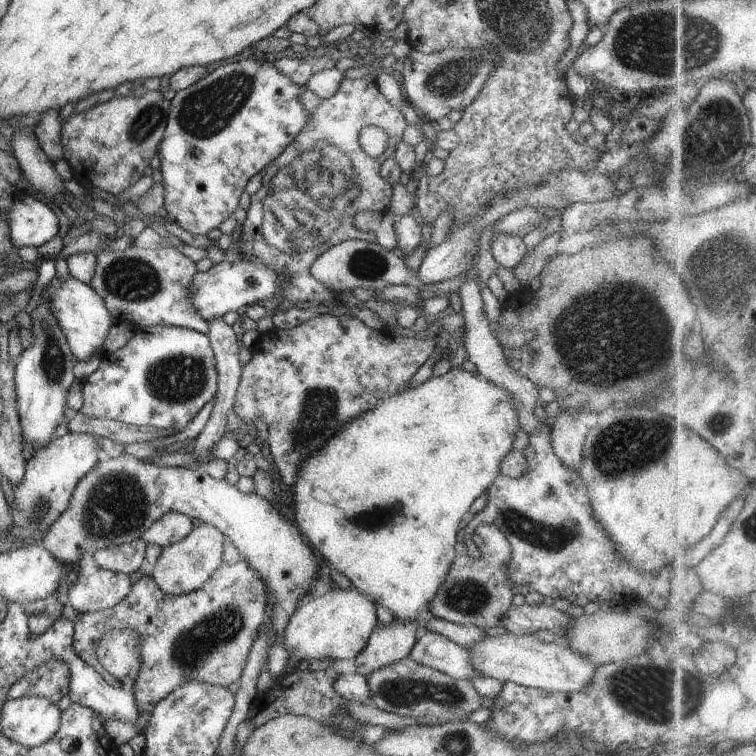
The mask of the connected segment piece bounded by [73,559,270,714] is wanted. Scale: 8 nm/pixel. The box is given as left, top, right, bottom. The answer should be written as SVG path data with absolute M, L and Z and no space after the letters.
M241 559L236 564L222 564L199 590L181 596L170 596L162 593L154 580L147 573L138 582L132 584L130 593L120 604L104 611L94 613L79 613L73 624L74 640L73 648L76 655L89 666L102 674L106 682L110 682L108 672L102 670L100 660L96 658L97 643L102 640L106 632L112 630L134 630L140 640L140 672L134 684L134 699L140 713L151 712L168 694L171 694L178 686L184 686L186 682L206 682L206 684L229 687L237 683L241 678L255 639L263 623L267 620L268 597L266 586L258 572Z

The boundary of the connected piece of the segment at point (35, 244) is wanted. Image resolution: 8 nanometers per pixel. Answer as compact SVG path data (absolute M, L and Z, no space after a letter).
M17 191L14 204L6 216L10 241L16 250L24 246L38 249L60 230L59 218L54 210L27 192Z

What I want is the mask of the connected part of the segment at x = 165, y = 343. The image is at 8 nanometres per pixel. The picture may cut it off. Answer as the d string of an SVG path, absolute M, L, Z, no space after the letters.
M172 326L146 327L137 330L126 346L116 352L104 353L101 359L98 370L82 381L83 404L79 412L86 417L180 431L217 392L217 369L210 340L206 334L194 330Z

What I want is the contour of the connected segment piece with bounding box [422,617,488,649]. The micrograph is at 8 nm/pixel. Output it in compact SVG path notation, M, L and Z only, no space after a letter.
M436 617L430 618L422 631L440 634L466 649L469 649L470 646L476 646L476 642L480 642L482 638L488 636L482 628L458 625Z

